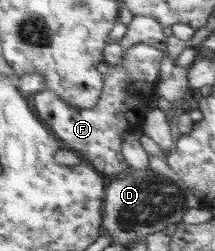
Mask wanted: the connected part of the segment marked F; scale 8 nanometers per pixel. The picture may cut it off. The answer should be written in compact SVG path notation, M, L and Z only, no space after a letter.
M139 42L129 48L129 50L123 52L123 59L116 66L111 66L105 62L97 65L99 74L103 74L103 90L102 97L99 98L99 102L94 108L75 108L65 103L59 95L55 95L55 91L47 91L46 89L32 95L33 104L39 118L51 126L51 130L54 131L55 136L59 138L66 148L78 152L83 158L83 162L95 166L95 170L99 171L99 174L104 174L108 180L118 177L121 173L125 173L130 169L127 161L122 155L122 144L127 134L142 128L145 122L145 116L147 116L148 110L151 109L149 104L149 94L157 94L157 87L161 80L161 68L165 53L158 50L157 47L149 44L143 44Z

